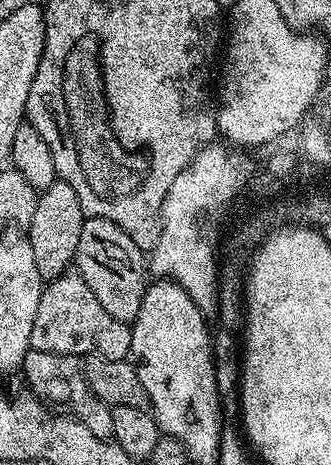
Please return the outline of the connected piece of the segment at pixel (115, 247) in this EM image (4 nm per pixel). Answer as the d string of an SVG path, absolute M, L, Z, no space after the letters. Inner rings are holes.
M101 216L86 219L83 234L79 234L75 270L91 286L91 294L99 298L99 306L111 318L131 322L137 317L147 287L147 256L115 222L107 222Z

